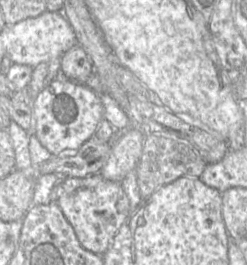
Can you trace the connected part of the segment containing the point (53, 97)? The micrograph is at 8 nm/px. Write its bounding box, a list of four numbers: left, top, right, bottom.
[33,78,103,156]

